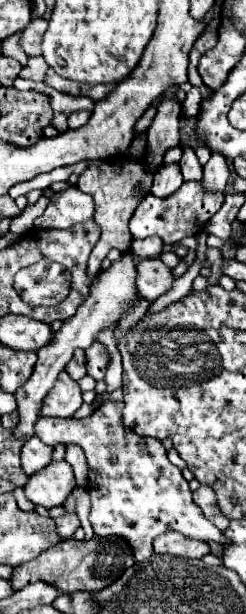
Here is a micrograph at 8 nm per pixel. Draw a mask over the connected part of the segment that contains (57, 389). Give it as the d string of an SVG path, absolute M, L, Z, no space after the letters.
M62 371L50 389L50 393L44 397L44 403L40 407L40 417L58 417L66 419L72 417L82 405L82 391L76 381L68 377L66 371Z

